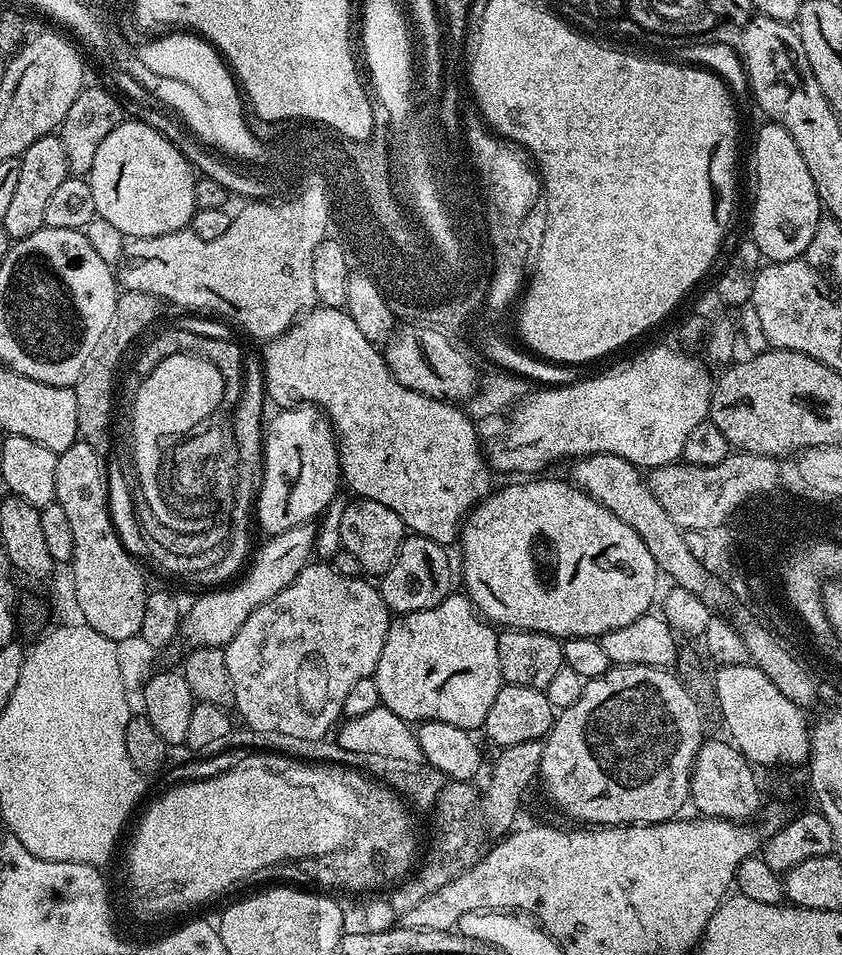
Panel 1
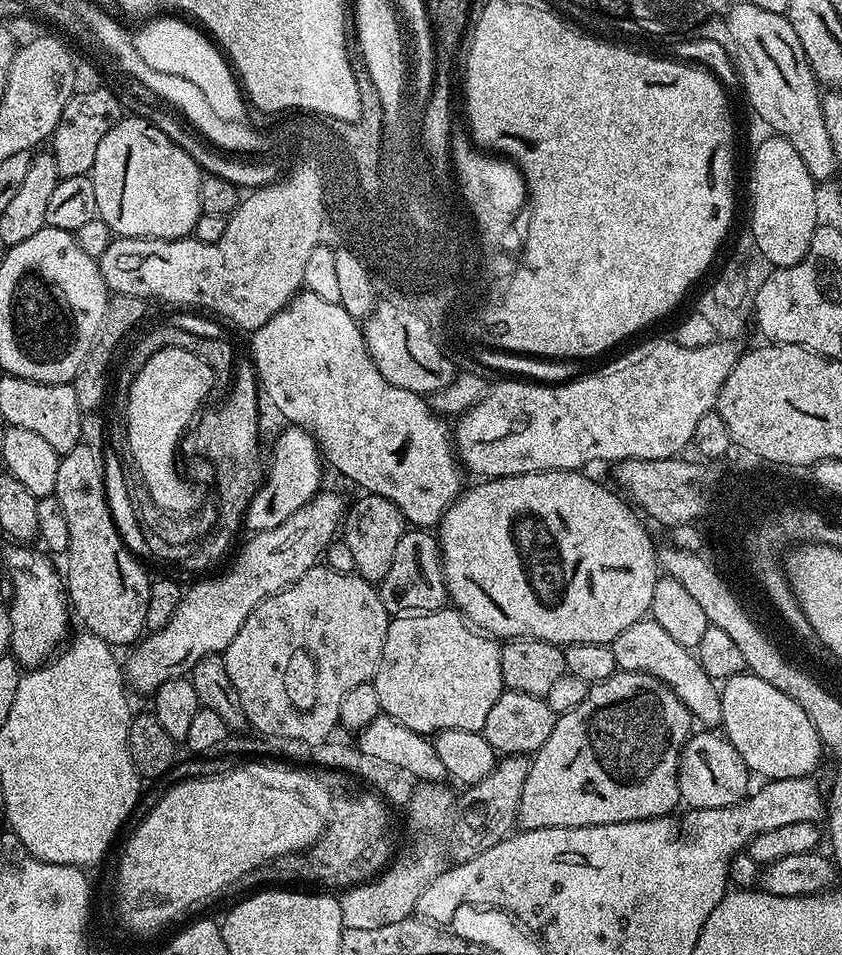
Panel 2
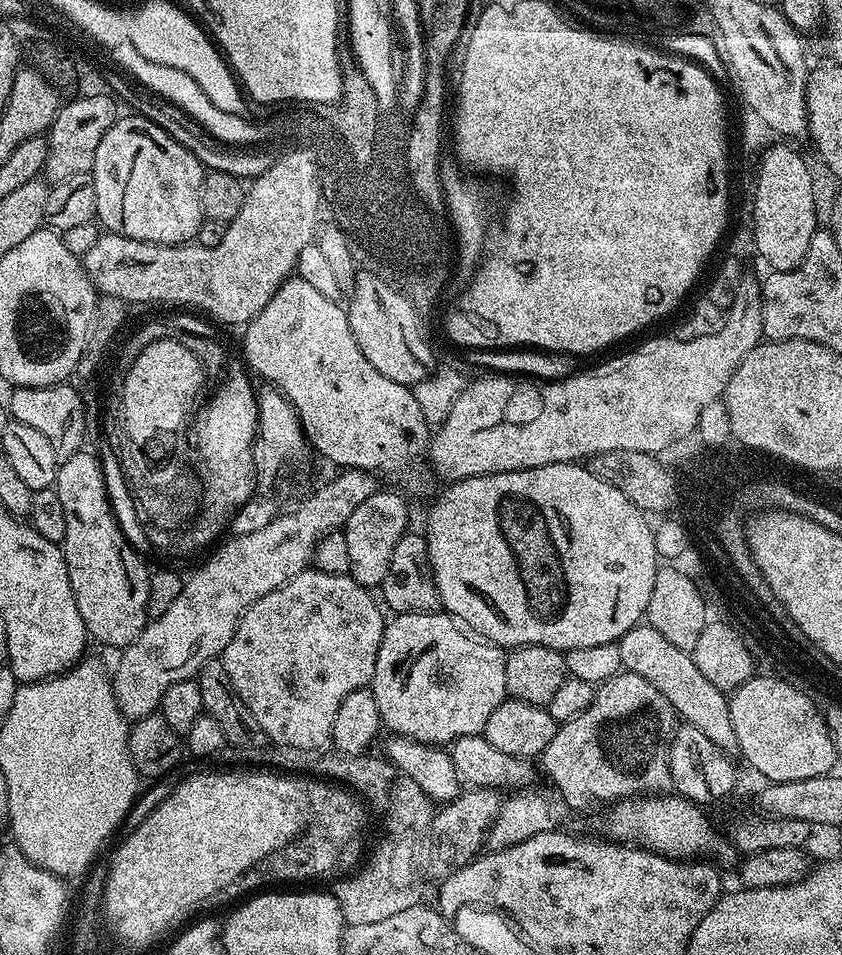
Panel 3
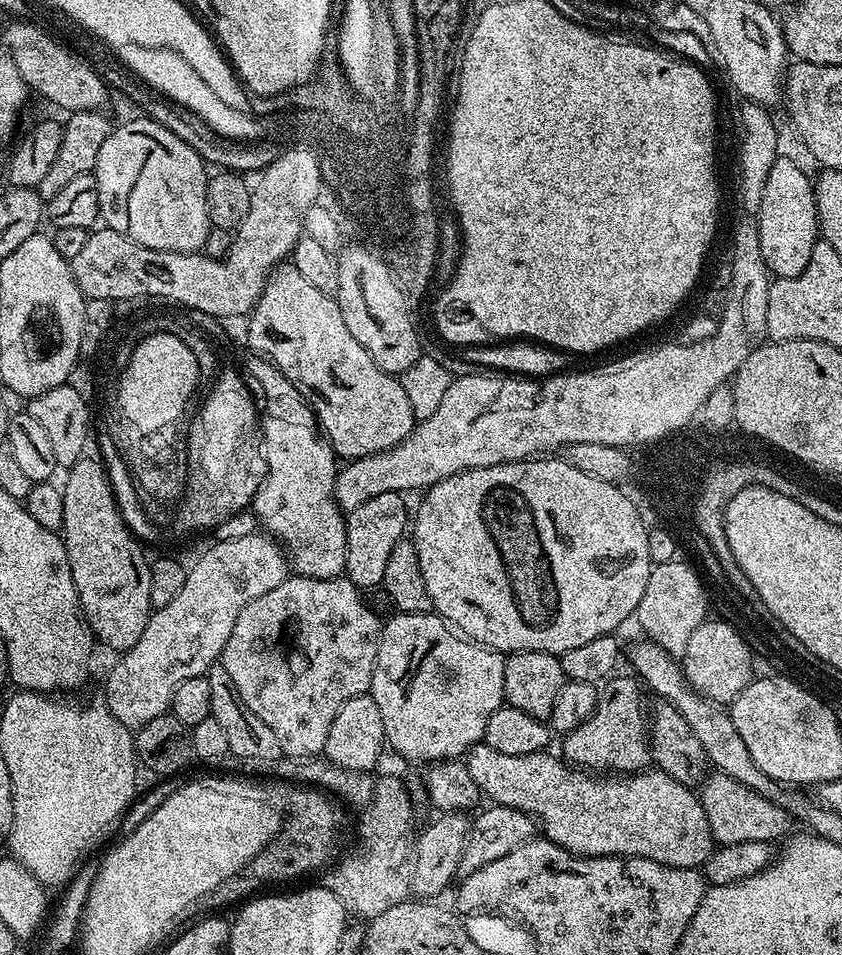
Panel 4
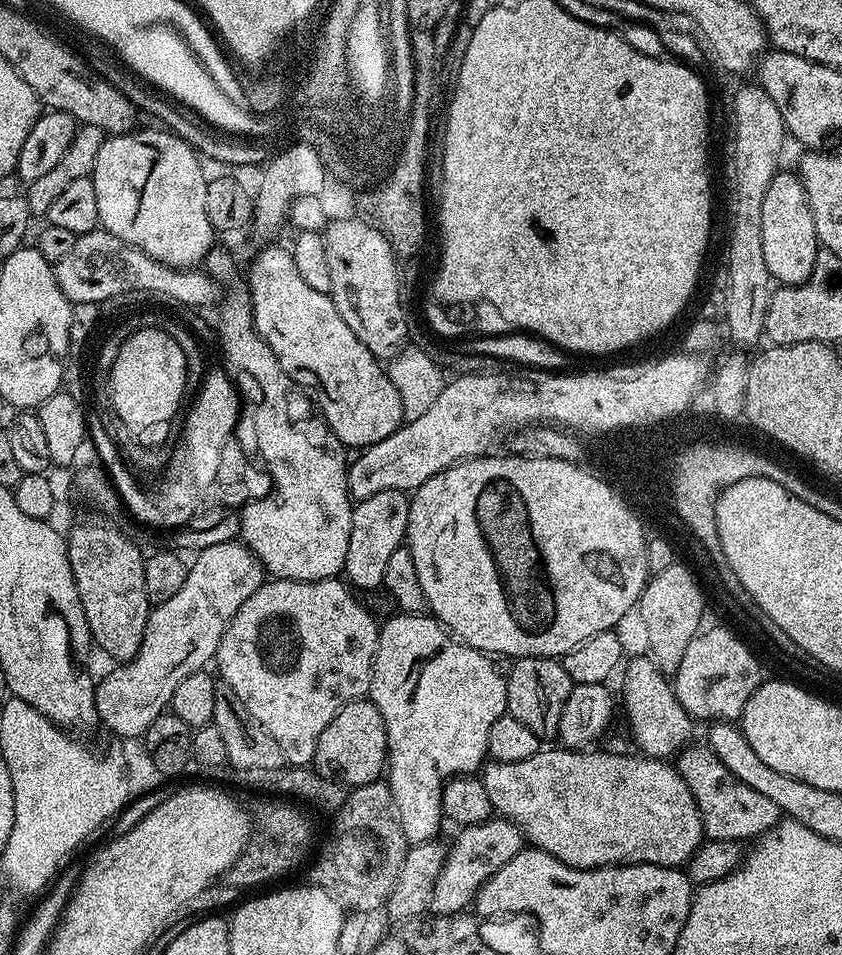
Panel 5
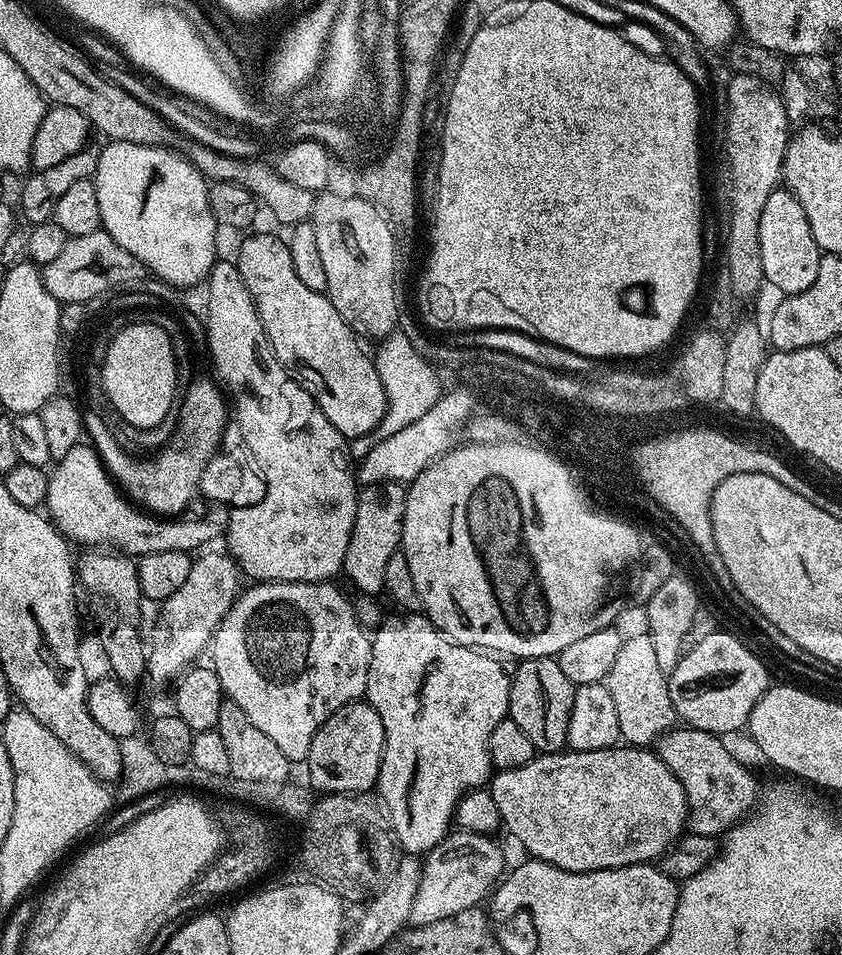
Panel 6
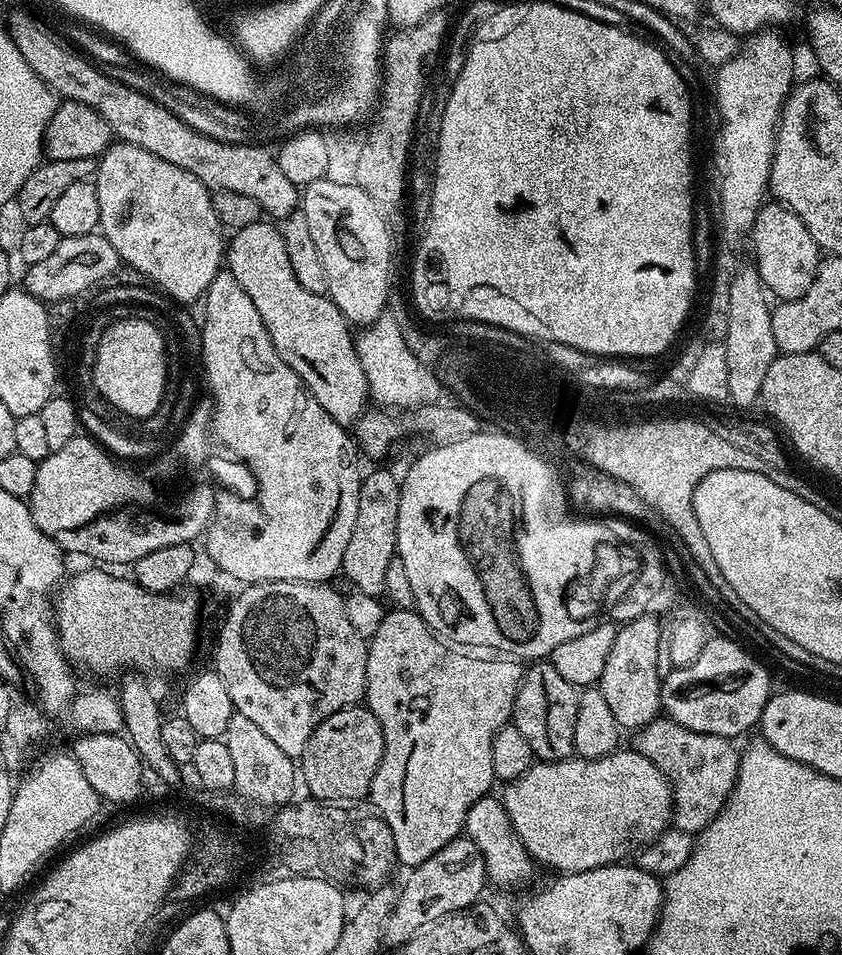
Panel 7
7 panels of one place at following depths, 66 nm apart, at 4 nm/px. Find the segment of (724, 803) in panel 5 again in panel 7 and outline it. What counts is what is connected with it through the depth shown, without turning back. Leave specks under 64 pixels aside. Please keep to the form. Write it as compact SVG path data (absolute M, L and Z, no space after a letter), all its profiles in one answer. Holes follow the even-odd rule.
M667 718L651 720L635 733L635 751L640 752L668 780L672 787L672 824L678 830L698 834L724 809L729 794L736 785L741 753L726 736L702 734L686 730L678 722Z

